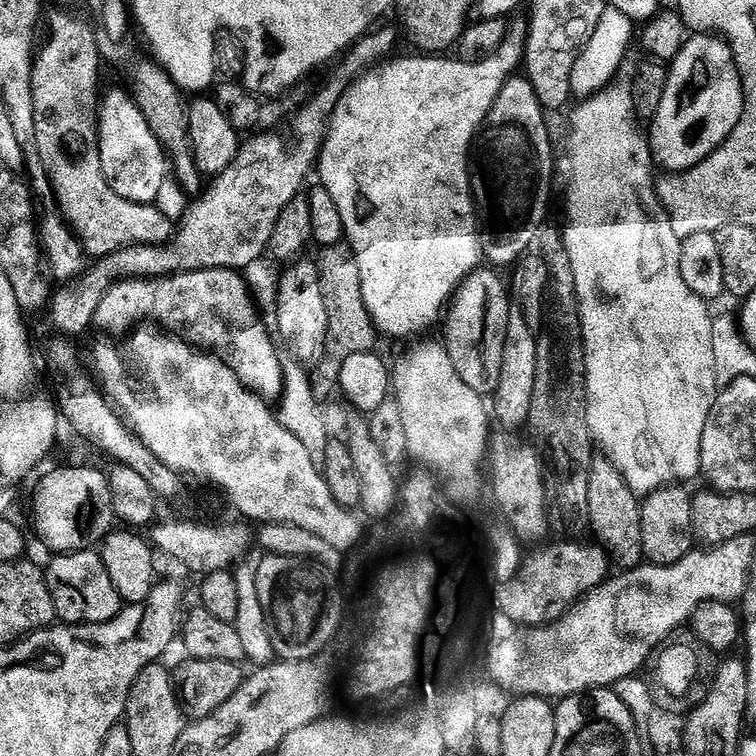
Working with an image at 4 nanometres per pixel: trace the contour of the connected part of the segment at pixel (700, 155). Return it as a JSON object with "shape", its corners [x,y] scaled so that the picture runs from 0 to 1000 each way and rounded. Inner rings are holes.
{"shape":[[[917,46],[906,53],[902,66],[894,78],[888,81],[876,135],[860,159],[860,189],[866,216],[872,221],[874,217],[885,229],[909,228],[911,222],[923,220],[935,206],[956,193],[971,167],[976,167],[983,149],[984,116],[979,111],[979,94],[974,90],[974,77],[968,73],[968,65],[951,46]]]}

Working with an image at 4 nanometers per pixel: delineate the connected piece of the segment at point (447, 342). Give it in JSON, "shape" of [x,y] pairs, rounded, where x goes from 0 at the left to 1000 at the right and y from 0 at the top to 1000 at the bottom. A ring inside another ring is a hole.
{"shape":[[[636,352],[628,360],[623,360],[614,374],[604,382],[590,413],[590,425],[586,427],[587,447],[585,455],[593,462],[593,468],[606,489],[607,499],[618,511],[630,516],[639,526],[646,526],[659,516],[659,508],[643,508],[643,437],[640,437],[640,418],[648,399],[648,392],[653,384],[653,370],[663,370],[660,358]]]}

